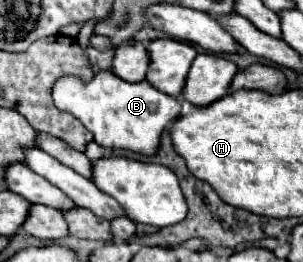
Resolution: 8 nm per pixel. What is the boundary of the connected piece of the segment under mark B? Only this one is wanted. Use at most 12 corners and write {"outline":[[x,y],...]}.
{"outline":[[112,71],[52,89],[104,149],[152,157],[180,101]]}

